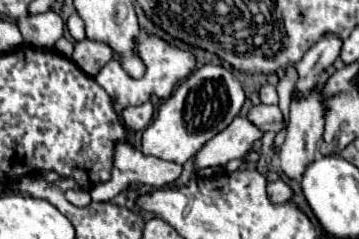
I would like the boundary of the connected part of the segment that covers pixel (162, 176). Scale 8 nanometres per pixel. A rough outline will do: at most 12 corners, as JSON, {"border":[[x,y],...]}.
{"border":[[121,143],[111,181],[89,193],[107,203],[131,183],[157,189],[179,179],[183,165],[141,155]]}

